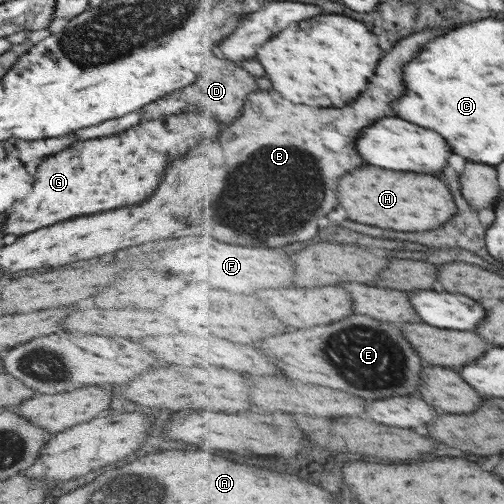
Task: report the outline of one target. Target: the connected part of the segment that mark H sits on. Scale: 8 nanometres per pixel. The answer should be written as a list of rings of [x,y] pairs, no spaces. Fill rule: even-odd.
[[[361,166],[355,172],[343,176],[339,180],[339,202],[347,210],[349,220],[399,232],[433,230],[445,224],[457,212],[453,194],[449,196],[449,188],[443,180],[427,174],[395,172],[375,166]],[[411,184],[417,188],[417,196]]]

